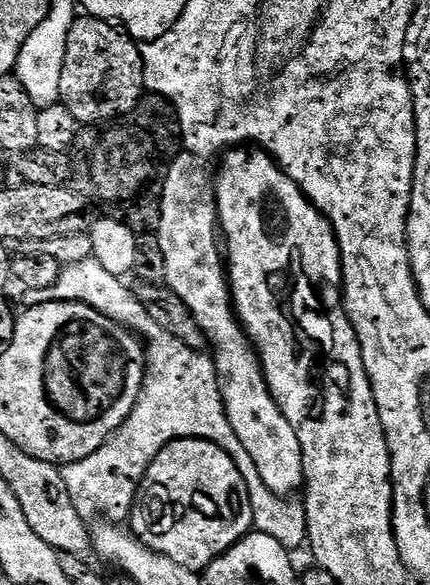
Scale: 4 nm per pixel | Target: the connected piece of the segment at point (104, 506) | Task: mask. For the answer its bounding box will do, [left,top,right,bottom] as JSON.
[35,258,307,550]

